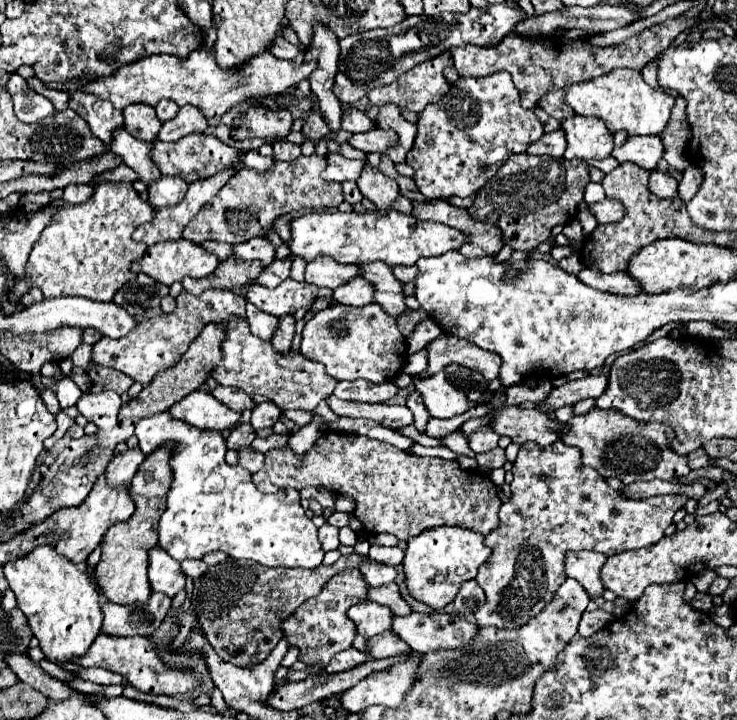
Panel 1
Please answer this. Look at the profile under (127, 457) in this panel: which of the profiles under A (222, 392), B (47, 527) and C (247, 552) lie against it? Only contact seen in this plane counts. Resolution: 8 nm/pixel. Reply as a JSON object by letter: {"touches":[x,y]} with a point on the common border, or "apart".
{"A":"apart","B":{"touches":[111,484]},"C":{"touches":[141,451]}}

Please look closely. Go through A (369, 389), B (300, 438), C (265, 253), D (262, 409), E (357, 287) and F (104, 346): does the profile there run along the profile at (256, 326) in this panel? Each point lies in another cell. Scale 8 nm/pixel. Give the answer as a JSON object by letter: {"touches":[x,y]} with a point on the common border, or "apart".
{"A":"apart","B":"apart","C":"apart","D":"apart","E":"apart","F":{"touches":[249,326]}}

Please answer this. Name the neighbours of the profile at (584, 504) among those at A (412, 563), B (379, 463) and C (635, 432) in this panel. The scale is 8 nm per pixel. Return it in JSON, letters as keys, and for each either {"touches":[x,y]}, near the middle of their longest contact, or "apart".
{"A":{"touches":[486,559]},"B":{"touches":[498,520]},"C":{"touches":[581,458]}}

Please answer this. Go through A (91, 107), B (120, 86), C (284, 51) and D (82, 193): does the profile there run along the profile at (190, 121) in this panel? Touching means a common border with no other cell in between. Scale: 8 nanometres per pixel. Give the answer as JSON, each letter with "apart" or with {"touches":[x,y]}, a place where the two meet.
{"A":"apart","B":{"touches":[197,107]},"C":"apart","D":"apart"}

